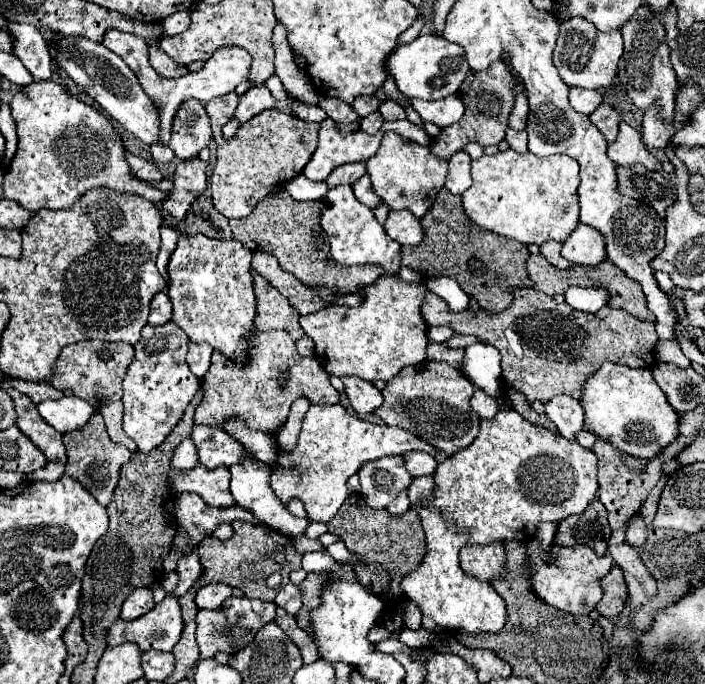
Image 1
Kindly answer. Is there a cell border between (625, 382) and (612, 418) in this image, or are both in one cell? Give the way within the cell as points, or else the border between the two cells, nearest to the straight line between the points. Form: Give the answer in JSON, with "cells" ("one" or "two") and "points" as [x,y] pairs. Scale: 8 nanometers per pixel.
{"cells":"one","points":[[618,396]]}

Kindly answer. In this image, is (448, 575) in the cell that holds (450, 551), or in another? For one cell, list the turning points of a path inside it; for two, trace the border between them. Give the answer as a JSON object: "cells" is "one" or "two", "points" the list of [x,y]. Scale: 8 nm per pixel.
{"cells":"one","points":[[451,563]]}

